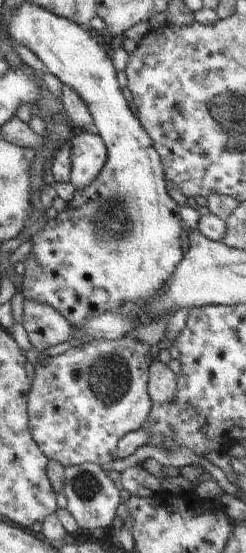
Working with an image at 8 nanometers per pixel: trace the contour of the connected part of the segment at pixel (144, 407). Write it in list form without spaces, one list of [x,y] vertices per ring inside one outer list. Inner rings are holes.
[[[130,336],[116,340],[94,340],[71,348],[64,354],[38,356],[26,408],[31,437],[45,457],[65,468],[86,463],[103,467],[104,463],[117,459],[117,443],[127,433],[144,427],[152,406],[147,385],[153,362],[149,349],[147,344]]]

